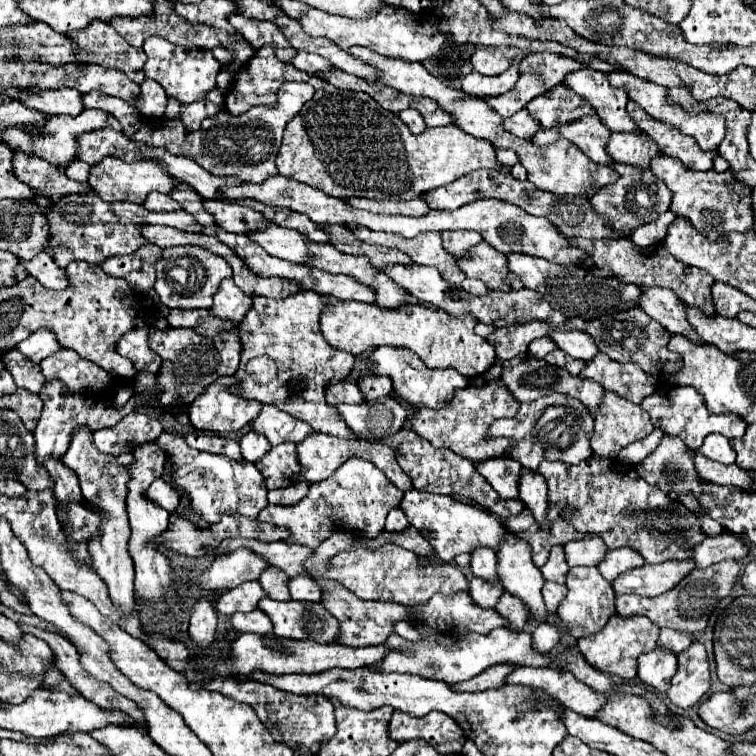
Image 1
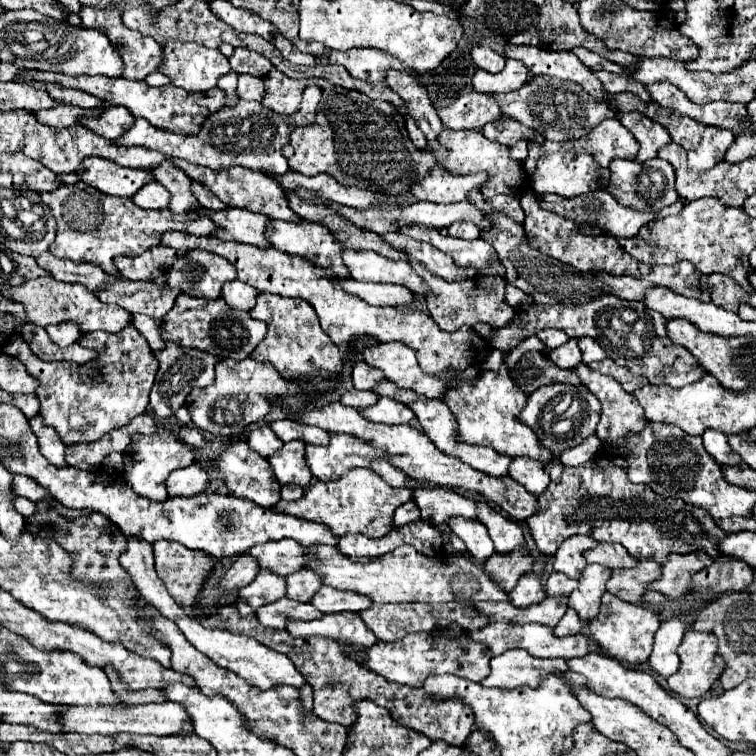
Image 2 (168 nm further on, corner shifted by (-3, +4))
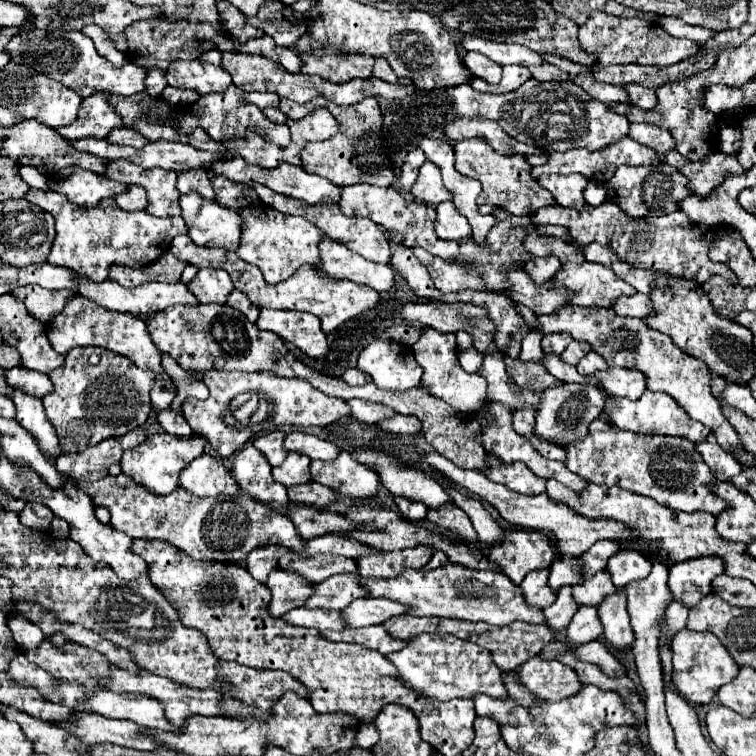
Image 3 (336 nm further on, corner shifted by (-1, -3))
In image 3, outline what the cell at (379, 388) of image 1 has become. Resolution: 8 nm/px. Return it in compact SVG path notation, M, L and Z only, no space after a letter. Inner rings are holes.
M348 368L348 370L344 370L340 378L342 378L344 382L348 382L350 386L362 386L362 384L366 384L366 382L370 382L370 378L368 378L368 374L364 374L364 372L360 372L358 368Z

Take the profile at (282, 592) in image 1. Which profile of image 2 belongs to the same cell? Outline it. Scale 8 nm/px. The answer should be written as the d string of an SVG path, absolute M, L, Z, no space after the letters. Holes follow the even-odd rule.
M302 569L296 573L286 575L286 597L300 601L300 603L310 603L312 595L320 589L322 581L314 571Z

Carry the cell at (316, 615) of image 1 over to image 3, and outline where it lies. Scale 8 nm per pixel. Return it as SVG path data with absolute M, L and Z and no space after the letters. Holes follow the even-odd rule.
M366 626L366 628L346 628L342 632L320 632L324 638L334 640L334 642L352 642L352 644L360 644L364 648L370 650L378 650L380 654L388 656L396 650L402 650L408 640L400 642L400 638L392 638L384 626Z

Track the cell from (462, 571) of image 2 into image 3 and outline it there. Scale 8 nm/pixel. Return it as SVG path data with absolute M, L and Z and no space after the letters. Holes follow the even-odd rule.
M446 564L436 570L406 570L392 580L362 578L362 586L376 598L390 598L412 606L414 616L442 616L470 622L488 622L494 626L512 624L516 620L528 624L544 624L544 612L526 604L524 592L506 574L470 570L464 566Z

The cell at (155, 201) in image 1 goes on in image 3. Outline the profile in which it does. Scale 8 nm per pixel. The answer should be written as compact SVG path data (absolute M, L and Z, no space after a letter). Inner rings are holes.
M128 184L128 190L124 194L120 194L120 196L116 196L114 200L126 212L136 212L136 210L146 208L146 192L140 186Z

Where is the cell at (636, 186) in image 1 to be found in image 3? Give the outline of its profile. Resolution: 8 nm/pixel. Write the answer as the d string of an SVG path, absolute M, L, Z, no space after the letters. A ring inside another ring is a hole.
M670 164L656 166L620 166L608 180L608 200L618 204L632 218L646 218L648 214L672 214L680 202L690 194L688 180Z

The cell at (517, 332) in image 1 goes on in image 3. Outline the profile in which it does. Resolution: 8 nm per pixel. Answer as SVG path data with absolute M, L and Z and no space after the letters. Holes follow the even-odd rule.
M566 306L556 314L538 316L538 322L540 322L538 330L542 334L566 332L578 342L588 342L598 354L602 354L608 366L642 370L648 378L648 390L670 394L686 410L686 414L690 414L692 420L702 422L712 430L712 434L718 438L718 444L724 446L724 450L732 452L732 448L742 448L736 430L724 418L718 400L712 396L706 364L702 360L684 354L678 346L674 346L668 334L644 326L644 320L640 318L622 318L610 308Z

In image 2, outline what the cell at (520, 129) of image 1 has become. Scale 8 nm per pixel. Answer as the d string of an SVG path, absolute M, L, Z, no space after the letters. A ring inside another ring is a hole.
M502 117L496 123L488 123L480 131L490 141L496 141L496 143L502 143L508 147L512 143L516 143L518 139L528 139L528 141L536 141L536 143L544 141L544 137L538 131L528 131L528 127L522 127L522 123L518 123L516 119L508 119L508 117Z

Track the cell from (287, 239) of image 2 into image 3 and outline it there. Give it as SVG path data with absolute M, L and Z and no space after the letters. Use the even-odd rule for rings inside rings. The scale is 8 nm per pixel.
M262 202L248 206L248 210L238 212L242 216L242 242L236 254L254 266L258 266L268 284L278 284L290 278L302 264L318 264L318 242L324 236L312 222L300 216L288 216Z

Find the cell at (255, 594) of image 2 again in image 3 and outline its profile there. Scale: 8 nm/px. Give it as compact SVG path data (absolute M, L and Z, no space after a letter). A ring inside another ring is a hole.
M274 570L268 576L266 586L272 592L268 612L276 618L284 616L288 610L304 606L308 594L312 594L312 586L308 586L300 574L284 574L284 570Z

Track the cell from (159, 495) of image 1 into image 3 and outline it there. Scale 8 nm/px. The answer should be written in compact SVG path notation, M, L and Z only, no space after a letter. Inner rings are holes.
M202 454L190 462L190 466L180 474L180 488L196 496L236 496L240 492L230 470L210 454Z

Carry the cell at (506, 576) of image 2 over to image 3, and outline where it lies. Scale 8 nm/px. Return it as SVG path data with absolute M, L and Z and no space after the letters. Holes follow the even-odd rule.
M508 530L508 538L496 550L488 552L488 558L502 568L502 572L516 584L532 570L550 568L556 558L556 546L542 532Z

